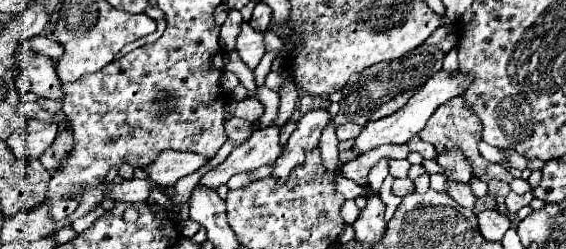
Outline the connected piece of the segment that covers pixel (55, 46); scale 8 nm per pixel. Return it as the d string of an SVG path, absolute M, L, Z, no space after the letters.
M35 35L35 37L27 39L27 41L23 41L19 47L23 51L31 51L31 53L39 53L39 55L51 57L53 61L59 61L59 57L63 55L63 47L55 39L51 39L47 35Z

